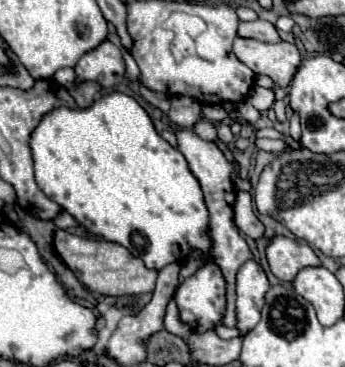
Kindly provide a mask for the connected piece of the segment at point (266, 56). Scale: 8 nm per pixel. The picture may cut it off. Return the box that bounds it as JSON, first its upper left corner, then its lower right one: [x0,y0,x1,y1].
[233,36,301,86]

